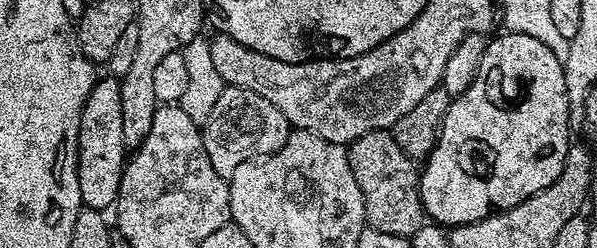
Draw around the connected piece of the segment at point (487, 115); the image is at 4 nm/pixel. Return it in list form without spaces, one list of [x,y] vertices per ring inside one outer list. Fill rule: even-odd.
[[[504,31],[503,36],[488,39],[485,54],[481,54],[481,62],[477,66],[477,74],[473,82],[461,93],[452,99],[449,110],[439,127],[439,140],[435,143],[435,149],[427,155],[426,160],[422,161],[419,173],[419,197],[423,203],[423,210],[428,221],[442,224],[444,226],[454,226],[456,224],[472,224],[481,218],[490,216],[492,212],[506,212],[507,209],[525,202],[537,190],[545,190],[561,174],[565,154],[572,139],[571,131],[571,107],[569,98],[565,90],[565,74],[563,73],[563,61],[545,46],[545,42],[537,42],[537,38],[529,38],[529,34],[517,34],[516,32]]]

